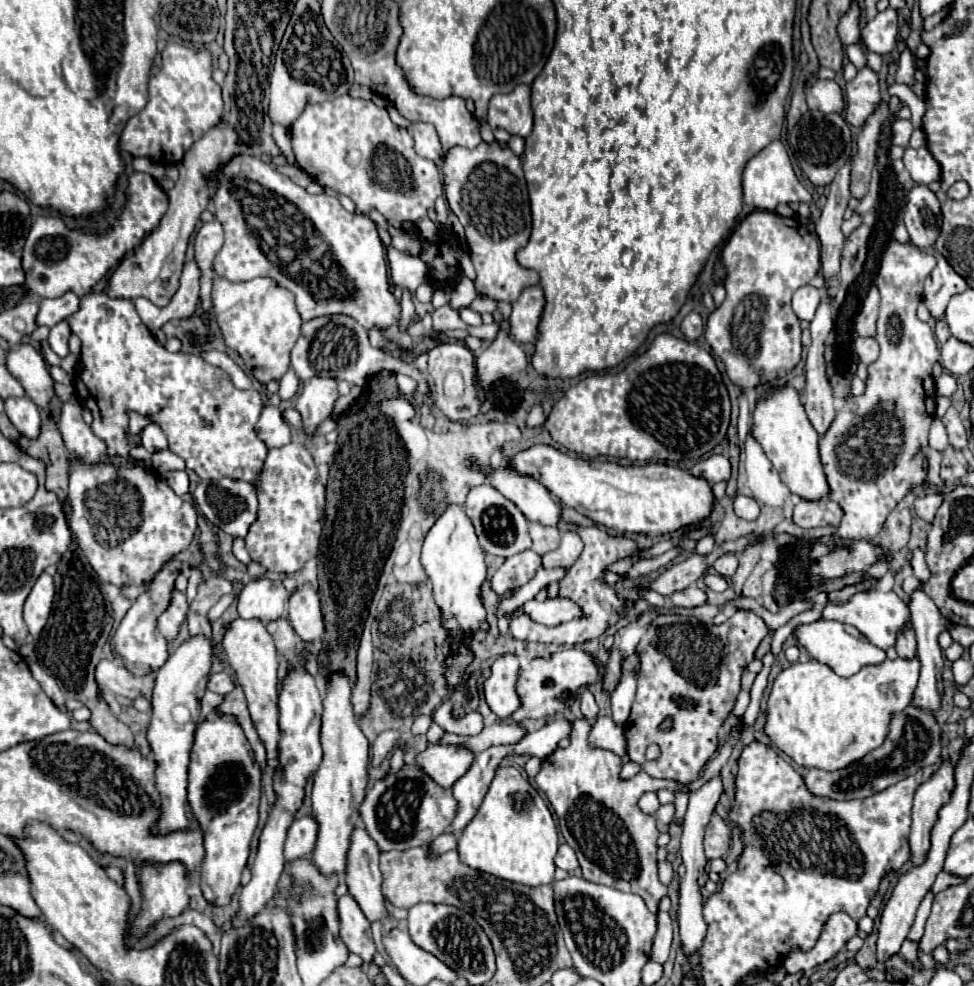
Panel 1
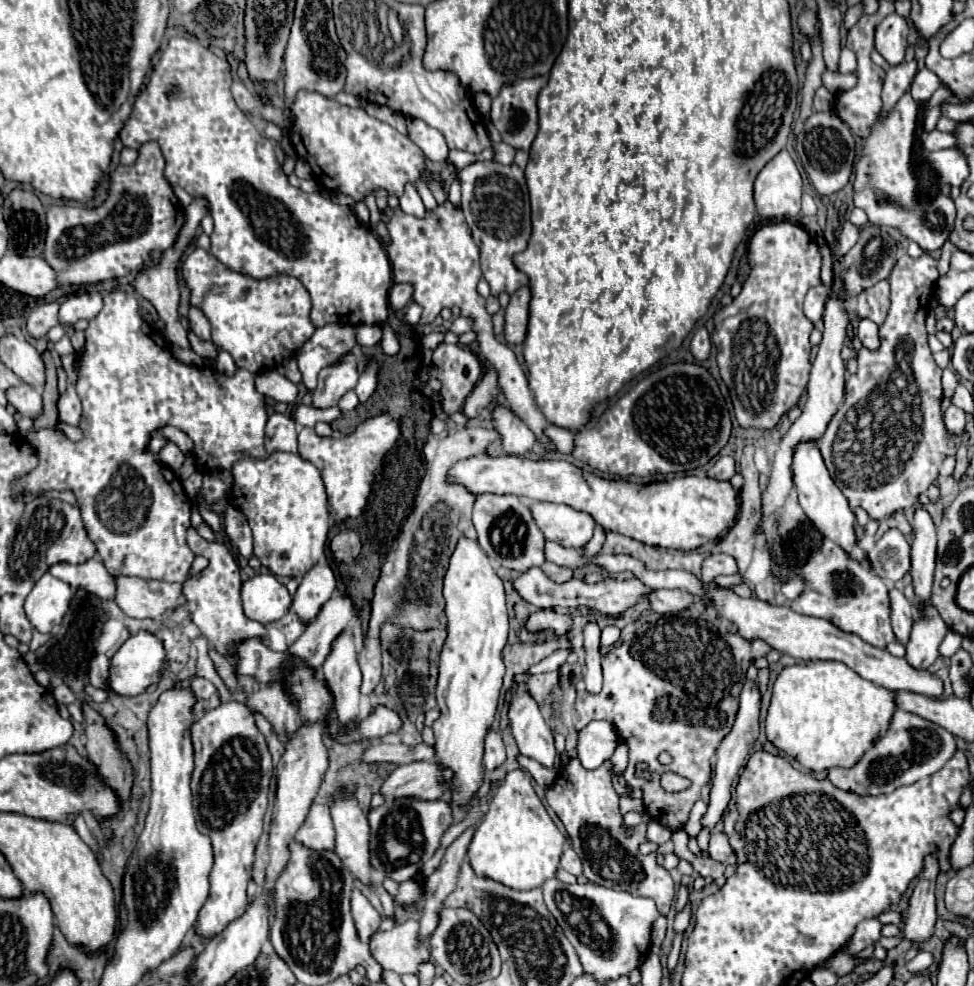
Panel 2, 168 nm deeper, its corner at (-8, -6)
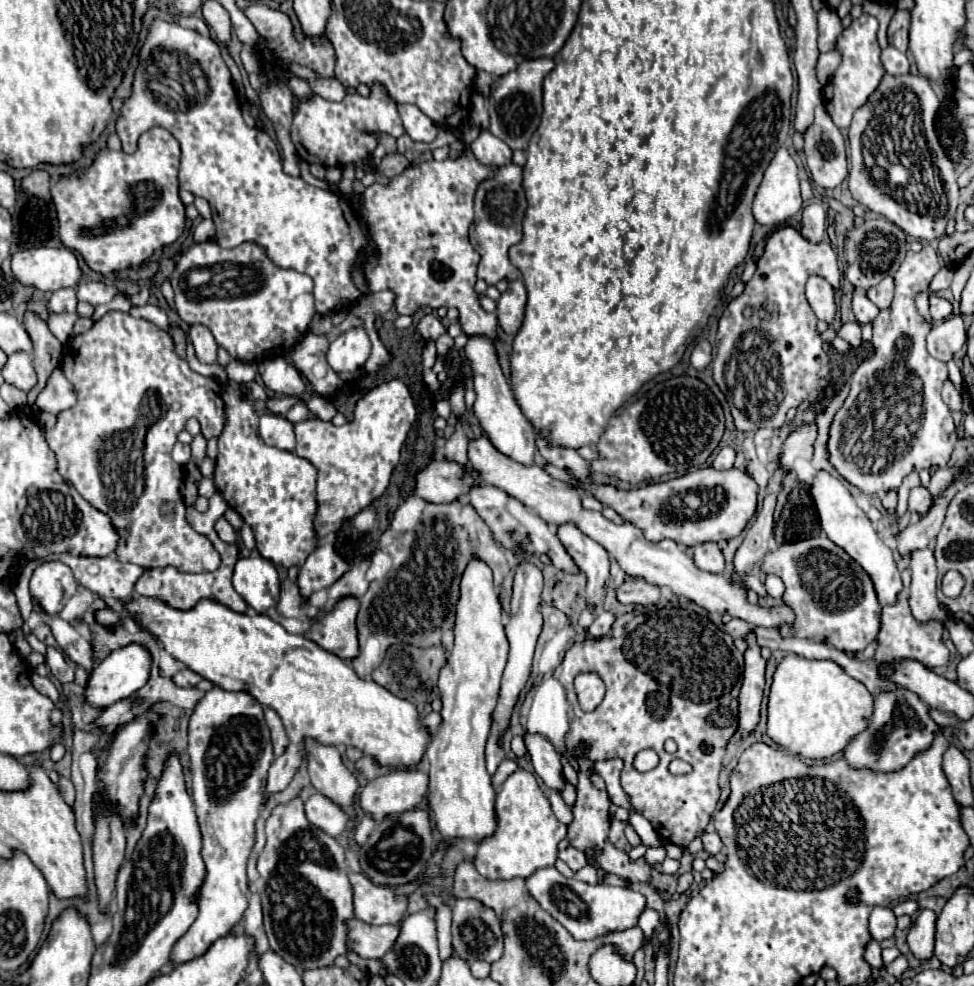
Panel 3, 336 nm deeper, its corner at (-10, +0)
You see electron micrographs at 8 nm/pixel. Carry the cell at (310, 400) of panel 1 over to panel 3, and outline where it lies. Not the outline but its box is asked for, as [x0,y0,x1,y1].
[327,326,371,372]

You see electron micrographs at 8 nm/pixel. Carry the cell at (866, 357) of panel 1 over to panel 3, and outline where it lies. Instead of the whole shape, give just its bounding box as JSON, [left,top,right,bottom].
[851,292,879,324]

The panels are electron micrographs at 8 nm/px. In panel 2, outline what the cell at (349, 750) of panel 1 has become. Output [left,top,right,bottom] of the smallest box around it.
[321,632,361,724]

